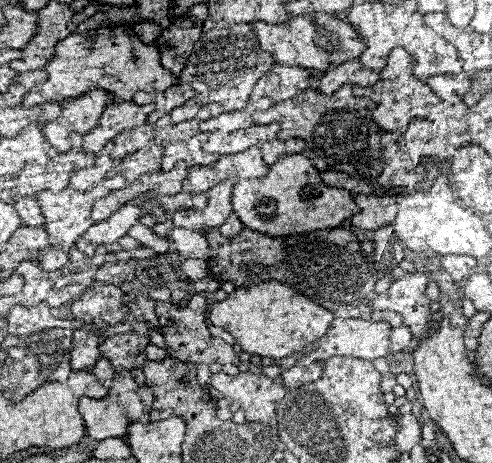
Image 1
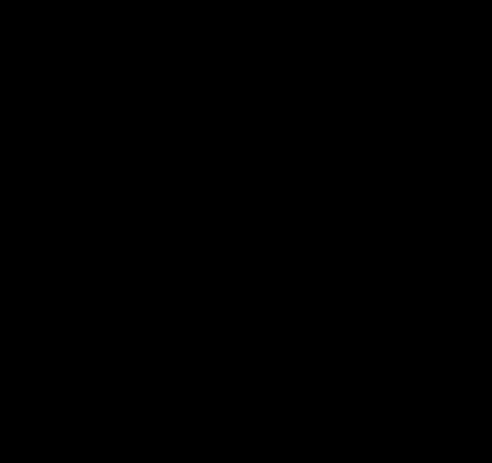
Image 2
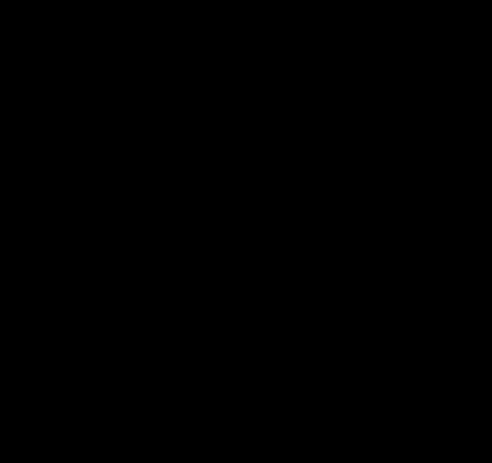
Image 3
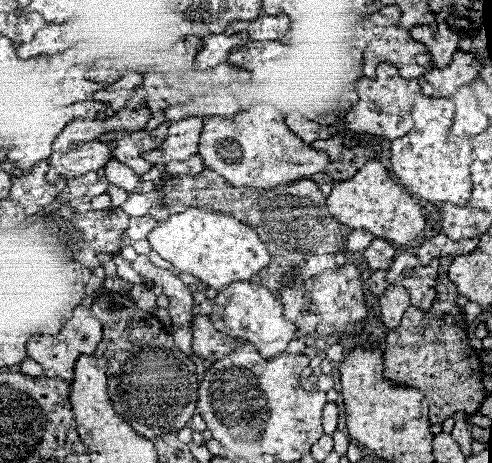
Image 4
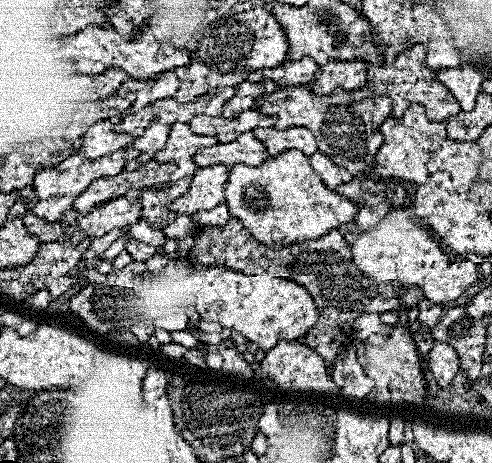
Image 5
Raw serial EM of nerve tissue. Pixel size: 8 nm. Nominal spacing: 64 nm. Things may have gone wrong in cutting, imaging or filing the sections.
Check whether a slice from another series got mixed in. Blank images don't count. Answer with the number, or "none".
none

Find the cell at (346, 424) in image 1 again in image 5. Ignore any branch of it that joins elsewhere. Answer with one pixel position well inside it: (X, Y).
(327, 422)

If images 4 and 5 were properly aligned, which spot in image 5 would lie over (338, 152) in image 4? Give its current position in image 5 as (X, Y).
(362, 196)

